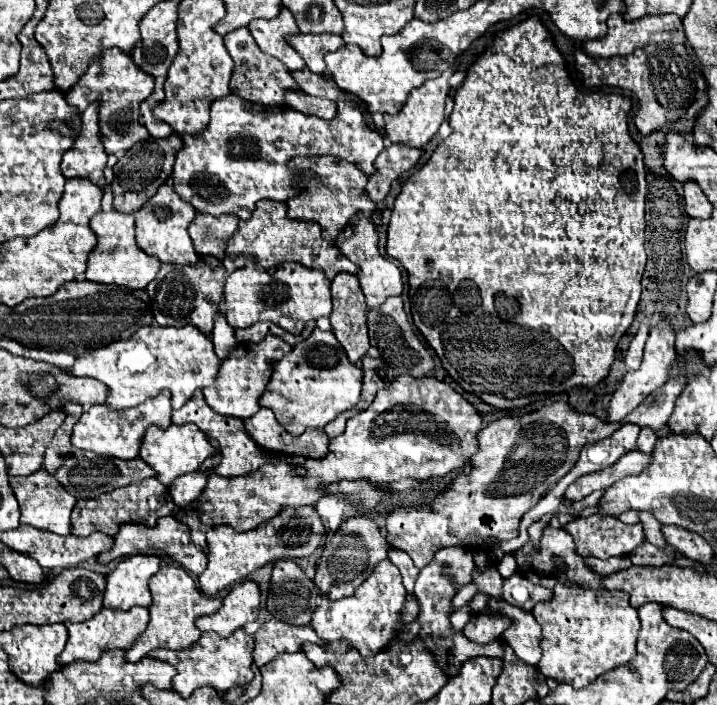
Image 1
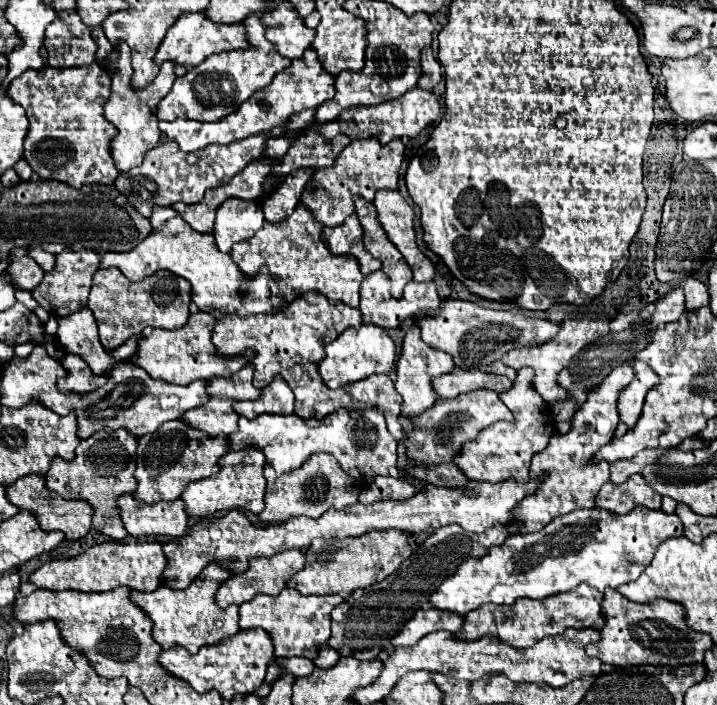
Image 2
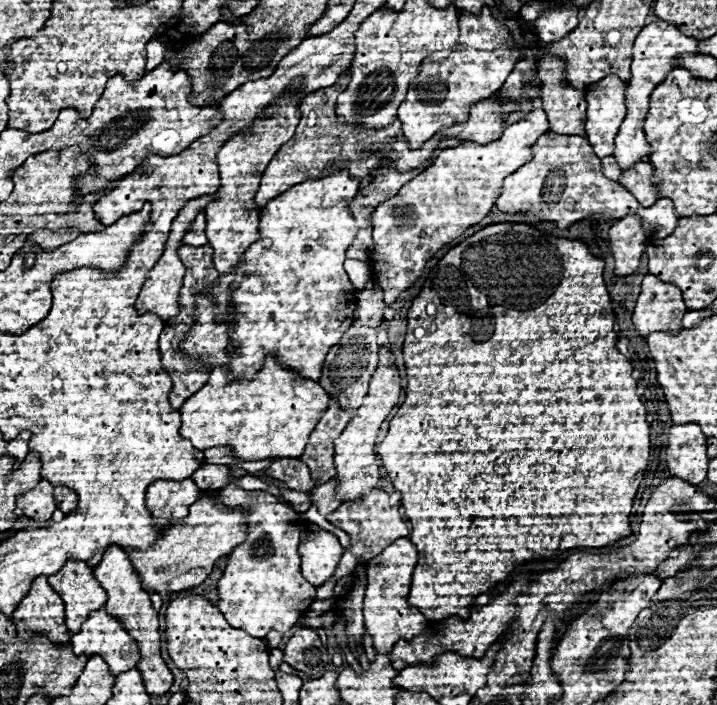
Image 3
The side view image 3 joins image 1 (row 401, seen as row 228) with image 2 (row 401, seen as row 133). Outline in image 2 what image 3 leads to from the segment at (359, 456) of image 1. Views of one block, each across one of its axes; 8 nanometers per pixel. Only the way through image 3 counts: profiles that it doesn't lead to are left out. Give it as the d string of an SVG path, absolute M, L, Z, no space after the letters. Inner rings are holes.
M522 368L518 370L516 384L512 386L512 390L500 396L502 402L514 414L516 422L514 424L510 422L492 424L472 444L466 444L462 448L462 454L454 460L454 464L460 466L462 472L470 480L478 480L478 482L504 482L510 478L518 482L528 480L528 460L532 460L532 456L540 448L544 448L544 444L548 444L548 436L552 436L554 432L554 422L548 414L548 404L544 404L544 400L532 386L532 380L534 380L532 368Z

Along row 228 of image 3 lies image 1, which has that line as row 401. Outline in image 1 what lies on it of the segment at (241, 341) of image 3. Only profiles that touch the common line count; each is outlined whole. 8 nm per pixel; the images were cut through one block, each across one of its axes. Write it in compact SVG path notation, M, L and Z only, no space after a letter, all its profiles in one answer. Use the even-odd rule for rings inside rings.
M316 328L308 340L296 344L288 356L274 364L272 378L260 398L260 406L270 408L288 434L300 436L306 428L322 430L338 414L354 408L360 400L360 388L362 370L348 364L348 356L332 332Z

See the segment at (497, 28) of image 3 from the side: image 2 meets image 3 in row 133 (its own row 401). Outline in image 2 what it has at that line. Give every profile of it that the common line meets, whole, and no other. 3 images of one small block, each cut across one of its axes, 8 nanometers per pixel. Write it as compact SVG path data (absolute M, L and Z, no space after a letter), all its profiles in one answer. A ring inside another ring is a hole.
M412 326L406 332L402 354L400 354L400 360L396 362L396 392L404 398L402 416L400 416L400 424L402 424L404 434L410 434L414 430L414 424L412 424L414 416L420 416L420 412L426 412L428 408L432 408L440 400L440 396L432 388L432 380L442 376L442 374L448 374L452 370L454 370L452 356L424 344L422 338L420 338L420 328L418 326Z

